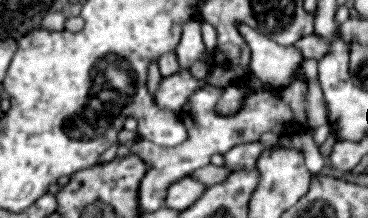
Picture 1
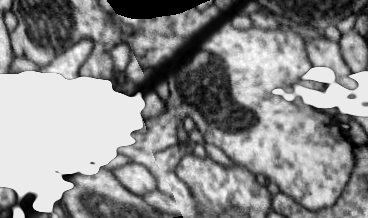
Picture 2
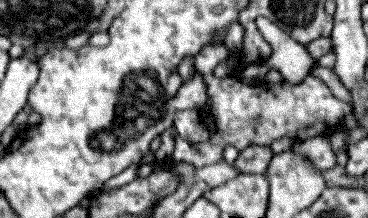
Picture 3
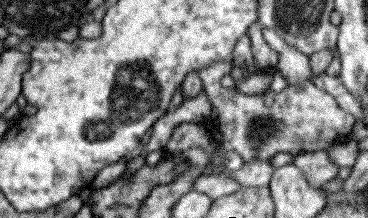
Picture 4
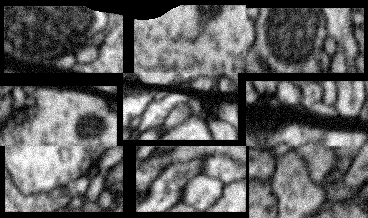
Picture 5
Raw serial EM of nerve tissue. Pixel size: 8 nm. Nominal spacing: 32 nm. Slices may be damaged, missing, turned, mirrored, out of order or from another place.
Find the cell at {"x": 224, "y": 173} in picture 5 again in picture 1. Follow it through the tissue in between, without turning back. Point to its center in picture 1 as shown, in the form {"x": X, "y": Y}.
{"x": 210, "y": 175}

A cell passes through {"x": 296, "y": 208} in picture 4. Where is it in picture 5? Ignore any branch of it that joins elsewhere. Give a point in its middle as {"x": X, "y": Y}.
{"x": 297, "y": 198}

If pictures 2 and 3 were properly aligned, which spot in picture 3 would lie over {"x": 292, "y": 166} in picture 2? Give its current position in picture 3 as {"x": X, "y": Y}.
{"x": 60, "y": 183}

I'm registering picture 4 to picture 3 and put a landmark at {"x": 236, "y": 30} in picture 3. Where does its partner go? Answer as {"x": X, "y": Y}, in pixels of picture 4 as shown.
{"x": 241, "y": 41}

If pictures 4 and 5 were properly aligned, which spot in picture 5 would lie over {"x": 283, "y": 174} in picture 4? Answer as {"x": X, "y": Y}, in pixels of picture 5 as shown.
{"x": 289, "y": 160}

